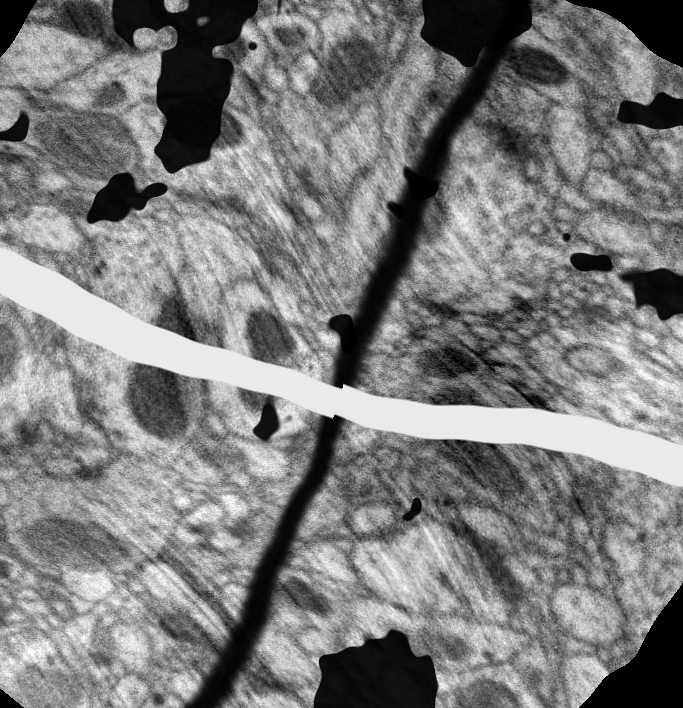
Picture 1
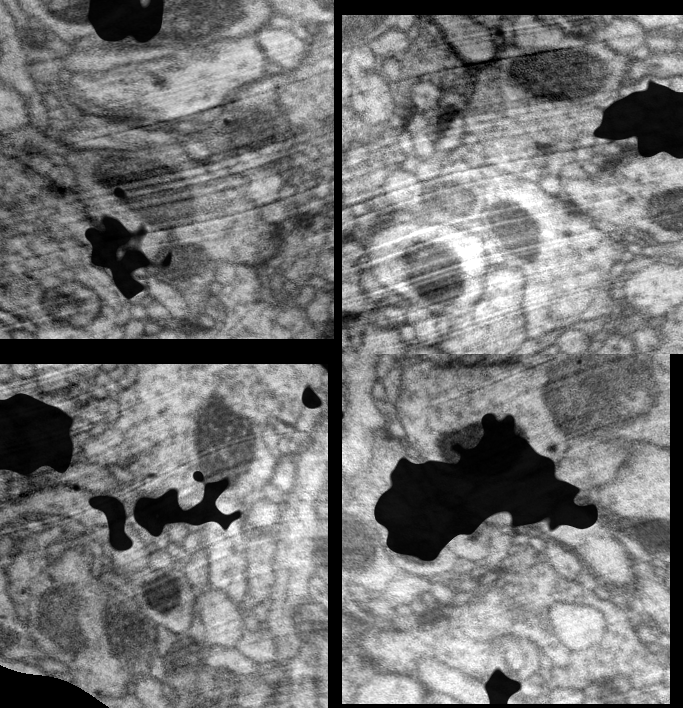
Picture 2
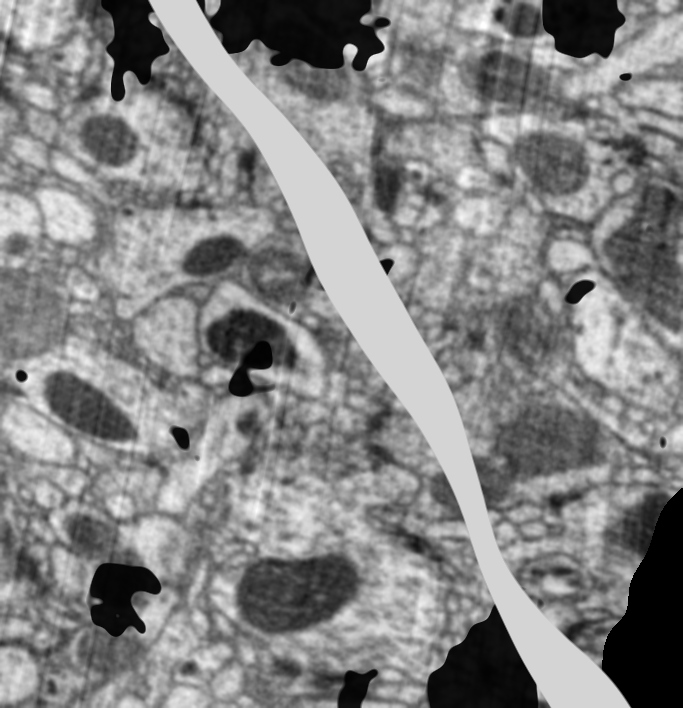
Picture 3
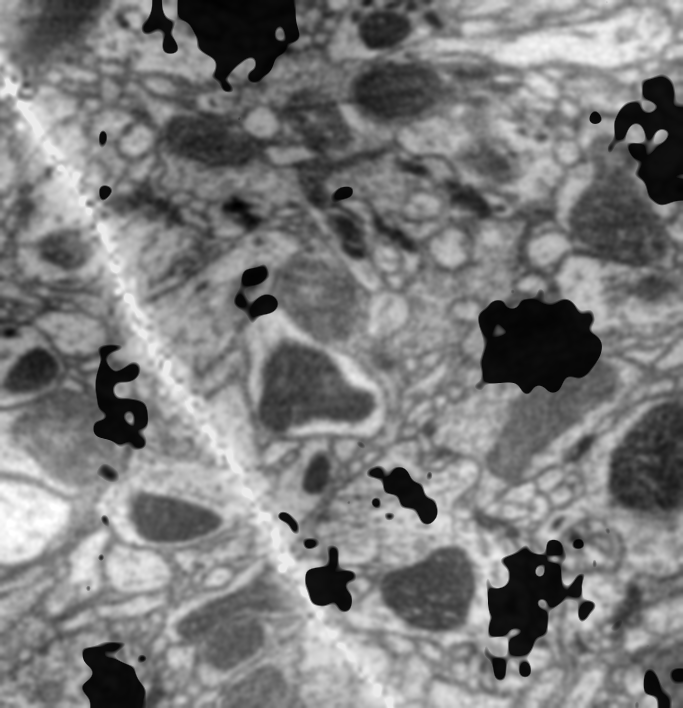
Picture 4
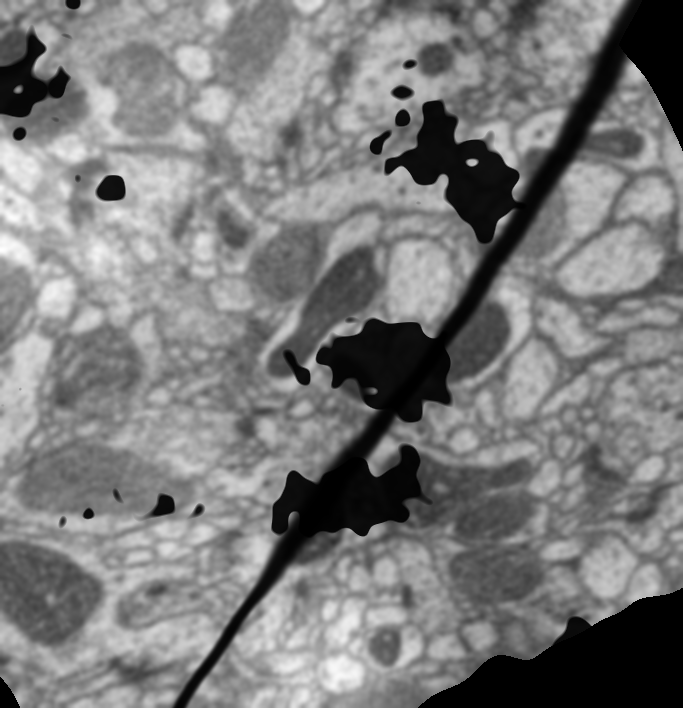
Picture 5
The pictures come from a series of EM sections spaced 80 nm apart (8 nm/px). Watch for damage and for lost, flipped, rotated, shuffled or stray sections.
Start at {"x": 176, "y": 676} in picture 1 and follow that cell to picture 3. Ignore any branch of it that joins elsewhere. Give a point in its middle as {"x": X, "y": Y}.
{"x": 542, "y": 57}

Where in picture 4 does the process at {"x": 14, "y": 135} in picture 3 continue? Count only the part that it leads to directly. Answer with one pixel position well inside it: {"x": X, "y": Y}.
{"x": 10, "y": 293}

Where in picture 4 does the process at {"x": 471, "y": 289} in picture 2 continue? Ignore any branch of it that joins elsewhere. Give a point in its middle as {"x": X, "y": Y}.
{"x": 286, "y": 388}

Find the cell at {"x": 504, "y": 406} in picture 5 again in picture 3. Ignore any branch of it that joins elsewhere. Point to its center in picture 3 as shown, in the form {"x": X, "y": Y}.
{"x": 30, "y": 433}

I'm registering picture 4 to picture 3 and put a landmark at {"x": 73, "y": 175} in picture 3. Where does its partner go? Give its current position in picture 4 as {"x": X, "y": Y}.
{"x": 50, "y": 293}

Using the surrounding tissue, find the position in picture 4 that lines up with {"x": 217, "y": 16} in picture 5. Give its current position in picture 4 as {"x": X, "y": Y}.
{"x": 211, "y": 109}

